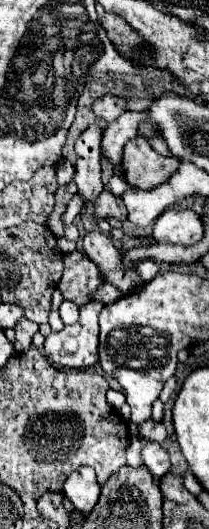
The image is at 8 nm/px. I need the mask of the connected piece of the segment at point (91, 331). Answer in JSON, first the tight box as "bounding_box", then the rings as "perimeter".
{"bounding_box":[44,302,100,368],"perimeter":[[[100,302],[80,306],[80,318],[62,332],[52,332],[44,342],[50,362],[70,368],[90,368],[98,364],[98,314]]]}

